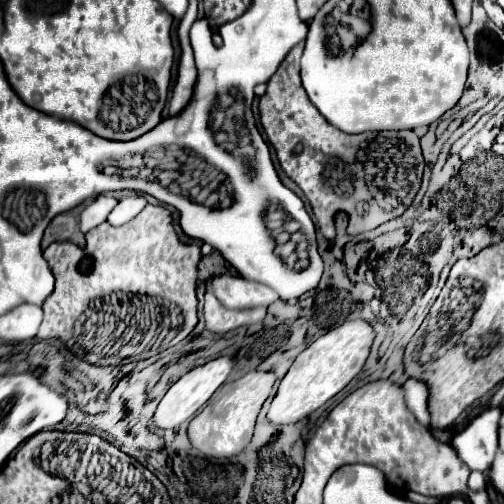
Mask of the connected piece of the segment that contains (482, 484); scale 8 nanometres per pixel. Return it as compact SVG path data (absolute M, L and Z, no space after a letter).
M472 472L468 476L468 490L476 492L476 490L484 490L486 488L486 478L482 472Z

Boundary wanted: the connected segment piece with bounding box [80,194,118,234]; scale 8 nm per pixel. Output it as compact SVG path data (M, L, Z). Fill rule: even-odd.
M100 194L92 204L88 204L82 214L80 214L80 230L86 234L88 230L96 228L98 224L102 224L108 214L112 212L112 208L118 204L118 200L110 194Z

